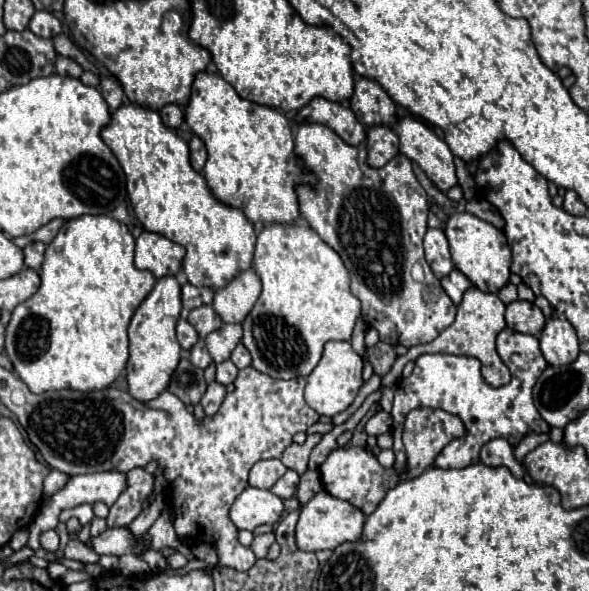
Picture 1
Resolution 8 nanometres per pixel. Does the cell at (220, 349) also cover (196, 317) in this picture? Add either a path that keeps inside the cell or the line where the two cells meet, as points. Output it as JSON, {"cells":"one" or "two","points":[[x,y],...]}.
{"cells":"two","points":[[205,339],[209,334],[211,334],[211,332],[218,330],[224,323]]}

